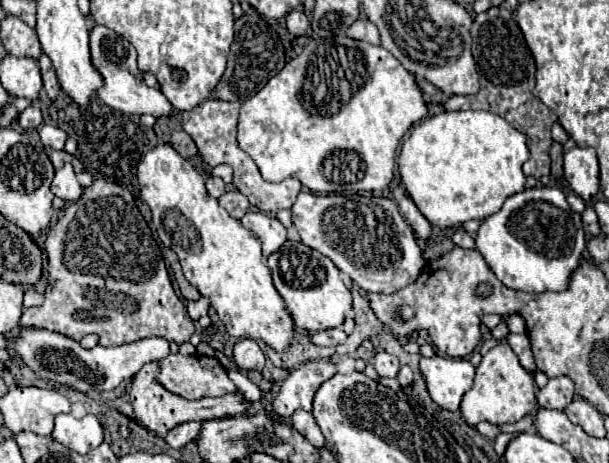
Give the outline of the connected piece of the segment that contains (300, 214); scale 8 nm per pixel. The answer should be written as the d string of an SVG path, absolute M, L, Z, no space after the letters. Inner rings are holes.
M301 190L291 212L301 242L327 256L365 292L393 294L415 282L425 266L413 230L391 198L369 198L361 194L317 196L309 190Z

